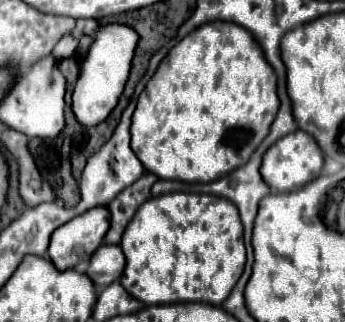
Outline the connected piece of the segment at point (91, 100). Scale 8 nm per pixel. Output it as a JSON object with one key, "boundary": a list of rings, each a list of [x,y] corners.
{"boundary":[[[78,19],[76,27],[70,35],[64,35],[56,47],[54,47],[54,57],[70,57],[74,49],[78,47],[78,37],[80,35],[94,37],[94,42],[87,53],[87,57],[81,63],[81,71],[74,87],[72,95],[72,111],[78,119],[80,125],[84,127],[94,127],[102,123],[110,111],[116,107],[118,97],[124,91],[128,73],[130,73],[130,61],[134,57],[134,49],[138,43],[138,35],[134,29],[126,25],[106,25],[101,26],[94,19]]]}

